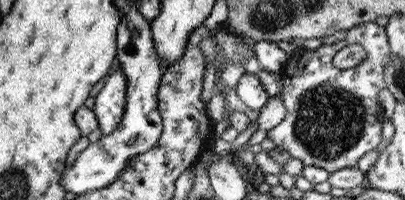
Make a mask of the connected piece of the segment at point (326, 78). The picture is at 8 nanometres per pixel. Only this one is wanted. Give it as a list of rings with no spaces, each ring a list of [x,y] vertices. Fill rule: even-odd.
[[[376,22],[358,24],[346,32],[342,40],[333,44],[322,44],[313,50],[299,48],[283,65],[278,93],[285,107],[282,121],[267,132],[267,137],[278,149],[284,149],[289,158],[300,160],[302,166],[310,165],[324,169],[328,174],[334,171],[356,167],[369,152],[374,152],[382,141],[380,107],[377,95],[385,87],[383,65],[389,60],[389,45],[384,28]],[[346,44],[360,44],[368,58],[352,69],[338,69],[333,63],[333,55]]]

